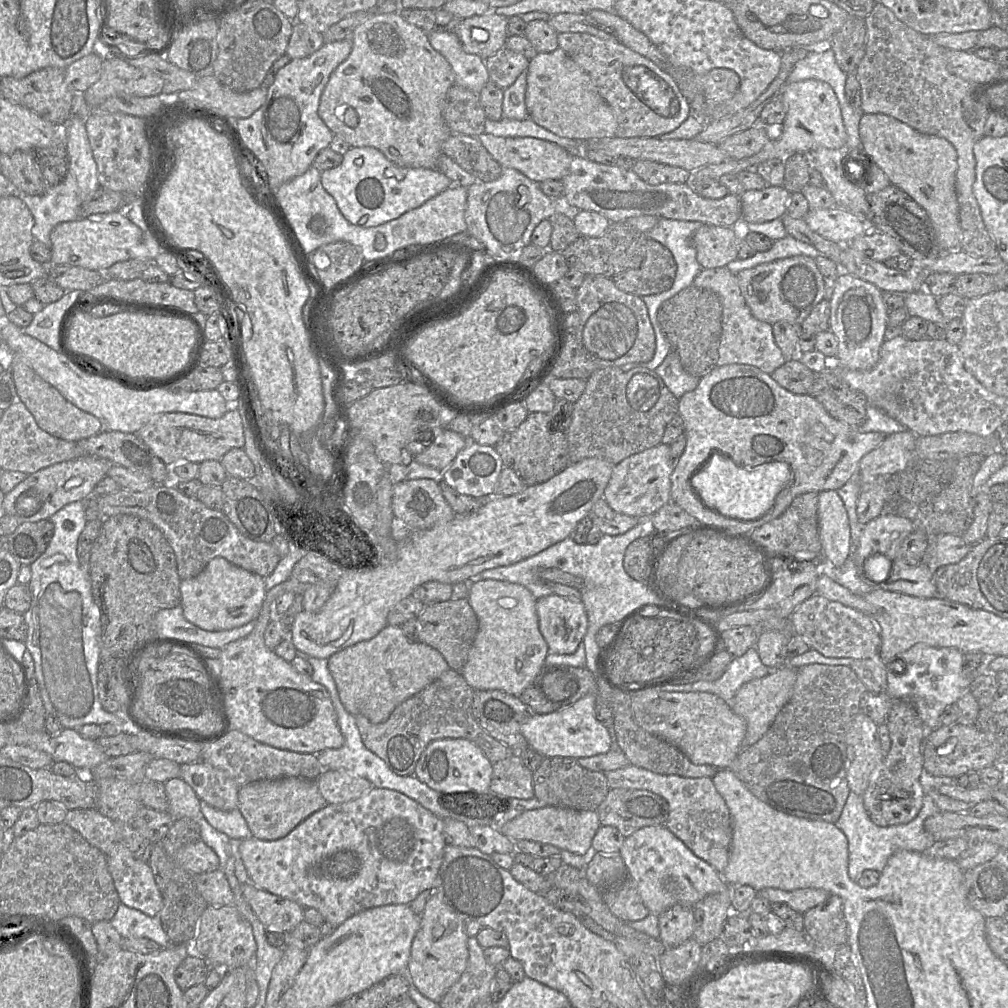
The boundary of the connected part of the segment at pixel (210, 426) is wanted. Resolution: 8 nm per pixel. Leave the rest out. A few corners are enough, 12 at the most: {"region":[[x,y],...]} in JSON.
{"region":[[233,408],[160,414],[137,434],[167,466],[245,445]]}

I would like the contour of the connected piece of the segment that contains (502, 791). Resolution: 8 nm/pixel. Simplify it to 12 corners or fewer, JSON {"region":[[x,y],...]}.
{"region":[[517,752],[492,763],[489,792],[535,797],[533,773]]}

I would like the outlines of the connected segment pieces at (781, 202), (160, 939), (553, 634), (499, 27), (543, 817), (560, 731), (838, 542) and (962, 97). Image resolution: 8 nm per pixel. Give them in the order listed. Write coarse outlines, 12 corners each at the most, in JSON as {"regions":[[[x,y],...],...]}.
{"regions":[[[783,186],[745,190],[742,217],[761,223],[787,213],[791,193]],[[120,903],[110,922],[123,939],[172,945],[159,915]],[[551,594],[536,602],[549,652],[572,654],[588,617],[582,601]],[[494,10],[454,29],[467,53],[486,59],[505,47],[508,18]],[[546,806],[502,827],[531,840],[590,854],[596,811]],[[596,694],[521,728],[544,757],[574,759],[611,749]],[[835,490],[818,497],[824,563],[835,575],[851,556],[847,510]],[[880,1],[865,17],[863,113],[957,152],[961,248],[996,256],[973,193],[987,106],[947,52]]]}

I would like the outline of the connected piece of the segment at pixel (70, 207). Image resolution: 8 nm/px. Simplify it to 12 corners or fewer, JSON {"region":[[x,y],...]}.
{"region":[[70,166],[44,194],[19,196],[48,247],[55,226],[84,217]]}

